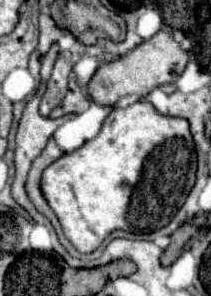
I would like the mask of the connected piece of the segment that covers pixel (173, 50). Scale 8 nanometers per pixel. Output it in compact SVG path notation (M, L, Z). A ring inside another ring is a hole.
M159 31L149 41L143 41L127 55L111 61L111 63L99 65L99 69L95 71L93 79L87 85L89 95L95 103L109 105L109 107L113 107L125 95L145 97L153 87L159 87L165 83L175 83L179 79L179 75L183 73L183 69L187 67L187 61L189 61L189 57L183 57L183 47L173 39L173 35L167 31Z

